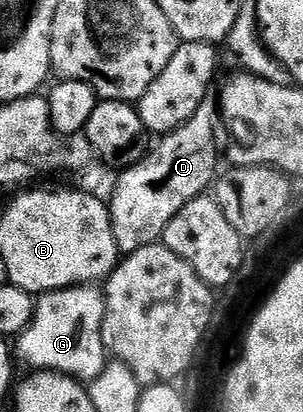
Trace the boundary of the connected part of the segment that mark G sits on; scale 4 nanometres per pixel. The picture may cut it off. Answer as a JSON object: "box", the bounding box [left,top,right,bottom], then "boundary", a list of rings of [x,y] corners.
{"box":[16,285,108,381],"boundary":[[[94,285],[69,287],[37,296],[32,321],[16,339],[17,362],[27,363],[27,368],[36,371],[58,371],[79,381],[100,377],[108,362],[102,340],[105,304],[105,294]]]}

